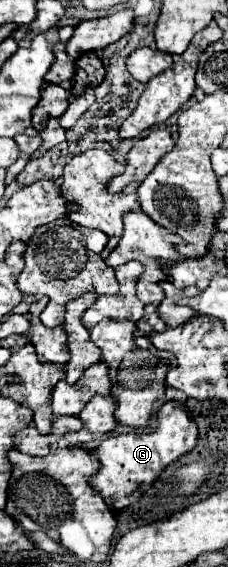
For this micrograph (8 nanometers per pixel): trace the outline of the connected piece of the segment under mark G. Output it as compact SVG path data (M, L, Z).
M166 402L158 412L158 428L154 432L150 434L128 432L102 440L100 448L94 452L102 466L90 478L90 486L94 486L102 494L102 498L112 510L120 512L134 504L134 498L130 496L136 494L142 484L152 486L166 470L166 466L176 462L180 456L192 452L196 440L198 440L198 428L196 422L188 416L186 408L182 408L178 402Z

